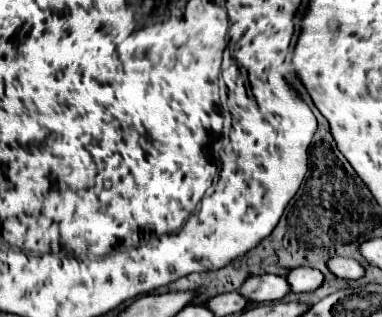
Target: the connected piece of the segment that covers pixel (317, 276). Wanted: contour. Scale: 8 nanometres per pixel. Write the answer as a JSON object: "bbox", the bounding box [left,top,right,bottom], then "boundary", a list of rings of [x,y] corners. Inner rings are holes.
{"bbox":[286,268,324,294],"boundary":[[[292,268],[286,274],[286,280],[288,280],[290,292],[298,294],[298,292],[316,290],[324,282],[324,276],[320,270],[314,270],[314,268]]]}

